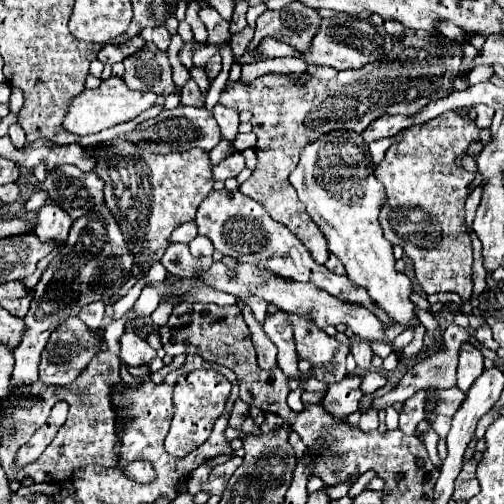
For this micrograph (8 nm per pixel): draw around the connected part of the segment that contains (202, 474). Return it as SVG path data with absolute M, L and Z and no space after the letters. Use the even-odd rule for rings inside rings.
M236 450L233 454L229 455L221 455L219 457L215 457L208 464L203 464L199 466L189 479L187 480L187 488L188 492L192 495L196 495L197 493L202 491L202 484L205 483L209 477L211 470L226 461L228 461L233 455L237 455L239 457L244 457L245 452L241 452L241 450Z

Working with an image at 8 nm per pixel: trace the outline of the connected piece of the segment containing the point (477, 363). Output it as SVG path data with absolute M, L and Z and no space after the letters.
M463 343L459 351L459 365L457 365L457 387L467 391L473 381L483 373L483 355L471 343Z

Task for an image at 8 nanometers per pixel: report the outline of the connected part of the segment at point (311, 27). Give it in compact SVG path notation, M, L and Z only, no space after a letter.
M289 3L281 11L265 11L257 19L253 45L265 37L273 37L291 45L297 51L307 51L315 31L319 27L319 15L315 9L307 9L301 3Z

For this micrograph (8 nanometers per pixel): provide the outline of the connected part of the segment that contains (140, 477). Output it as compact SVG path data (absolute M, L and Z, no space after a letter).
M133 461L127 467L123 467L123 473L137 483L149 483L151 479L155 479L155 469L147 461Z

